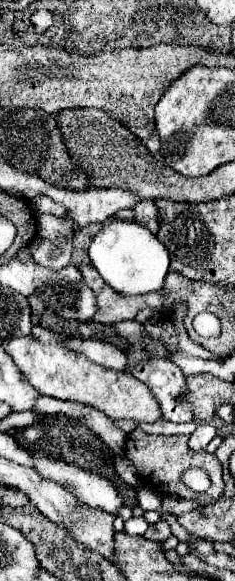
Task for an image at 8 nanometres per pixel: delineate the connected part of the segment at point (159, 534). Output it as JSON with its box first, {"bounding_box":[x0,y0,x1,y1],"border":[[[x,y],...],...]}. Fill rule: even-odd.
{"bounding_box":[144,521,172,543],"border":[[[160,521],[160,523],[156,523],[156,525],[150,525],[148,531],[144,533],[144,537],[146,537],[146,539],[152,539],[152,541],[156,541],[156,543],[162,543],[162,541],[166,541],[166,539],[172,537],[172,531],[170,531],[170,527],[168,527],[166,521]]]}

